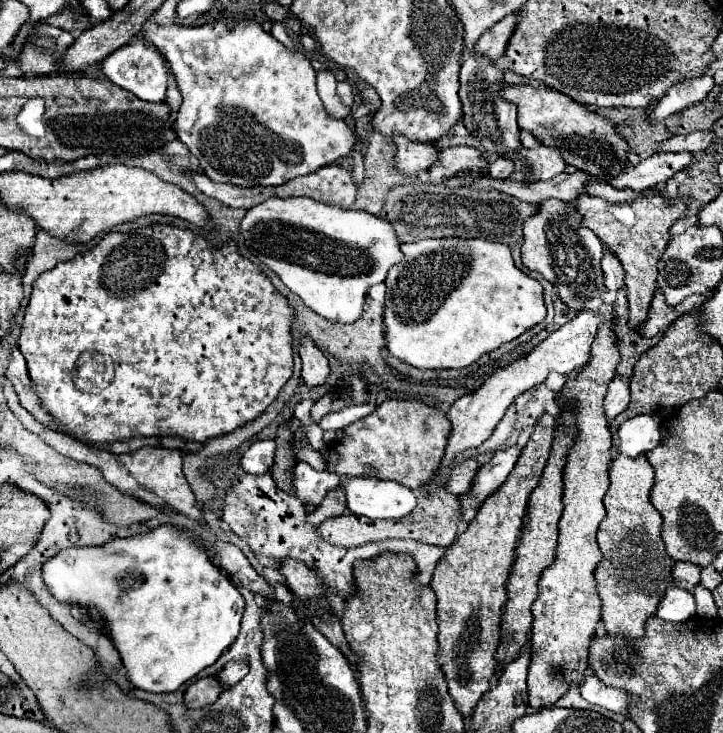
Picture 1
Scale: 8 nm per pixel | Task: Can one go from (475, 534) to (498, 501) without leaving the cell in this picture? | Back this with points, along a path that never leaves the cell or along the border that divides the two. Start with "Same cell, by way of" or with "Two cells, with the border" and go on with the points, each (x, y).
Same cell, by way of (493, 516)

